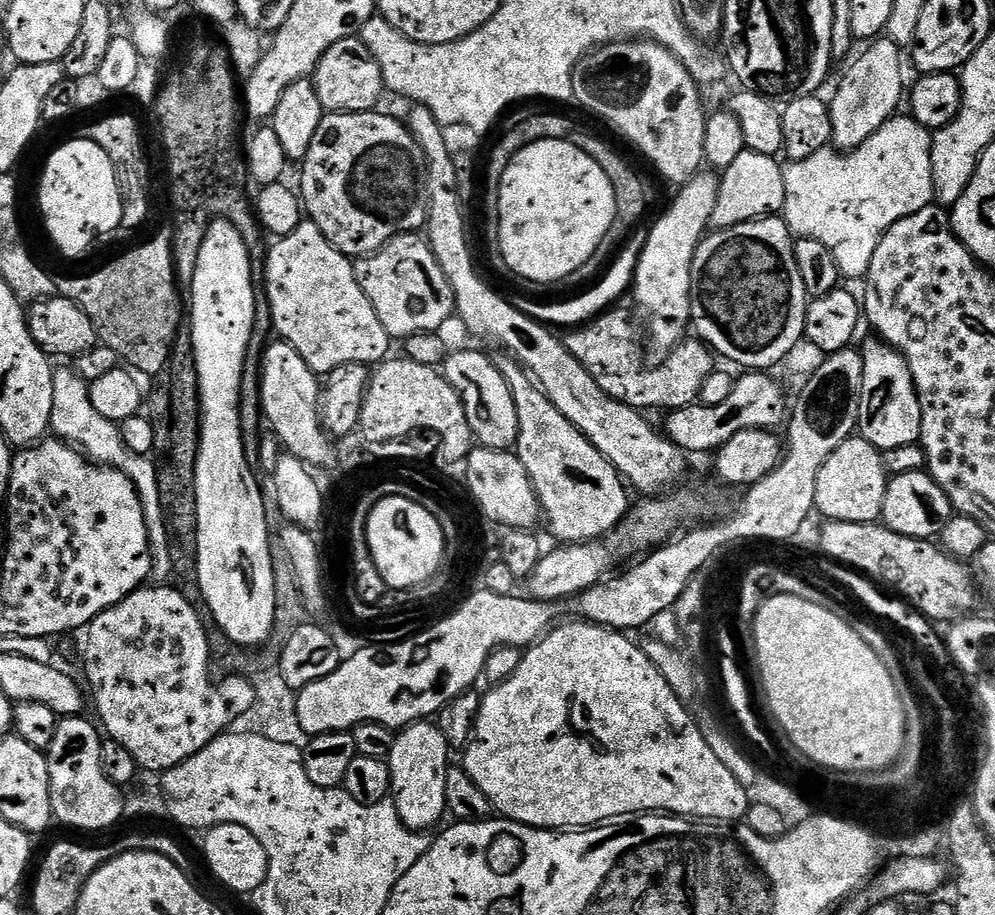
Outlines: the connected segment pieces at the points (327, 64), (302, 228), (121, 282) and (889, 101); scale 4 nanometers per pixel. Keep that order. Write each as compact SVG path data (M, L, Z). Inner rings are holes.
M359 35L334 42L326 54L316 63L314 73L316 93L328 112L370 112L386 96L382 70L374 54L361 42Z
M301 222L290 234L279 237L268 252L268 265L264 280L268 283L268 308L272 311L272 324L281 341L289 344L318 374L332 372L350 362L375 366L389 355L390 337L386 326L378 318L370 298L362 290L356 277L353 261L344 256L311 222Z
M167 235L156 236L153 240L138 245L133 252L110 261L93 276L59 277L56 280L56 290L63 299L77 304L88 315L90 322L94 322L94 330L103 347L114 350L125 365L131 366L137 373L145 372L145 377L151 378L168 367L172 347L176 345L176 335L182 326L180 292L176 289L175 271L177 272L172 258L171 239Z
M877 38L865 48L868 49L847 65L848 73L841 78L840 89L830 99L832 144L840 150L851 150L866 142L866 138L870 138L878 126L897 115L899 108L896 107L902 104L906 96L904 64L900 61L902 48L889 38Z

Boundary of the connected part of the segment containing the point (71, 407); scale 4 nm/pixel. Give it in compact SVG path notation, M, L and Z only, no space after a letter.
M71 367L53 371L52 381L54 382L54 410L52 411L51 431L55 433L64 443L72 445L73 448L84 453L89 461L95 462L101 466L110 468L119 468L121 472L126 473L129 478L136 484L136 492L140 495L140 501L144 504L144 516L148 520L149 529L156 530L161 527L162 521L165 519L165 509L160 506L160 486L158 483L158 468L151 464L147 455L136 455L124 444L121 429L115 423L106 418L102 418L102 414L98 414L98 410L94 410L94 402L90 398L89 381L83 380L76 371Z

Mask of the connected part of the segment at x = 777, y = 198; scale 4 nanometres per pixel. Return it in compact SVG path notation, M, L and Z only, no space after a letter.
M746 150L738 154L738 158L734 158L729 168L723 169L719 182L718 202L714 202L711 222L713 229L733 228L767 217L769 213L779 213L783 209L784 169L777 157Z

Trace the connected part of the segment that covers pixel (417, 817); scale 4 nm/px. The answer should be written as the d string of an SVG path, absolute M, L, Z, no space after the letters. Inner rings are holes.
M432 722L409 724L397 735L388 755L388 769L392 779L390 799L396 805L398 818L410 830L427 833L446 816L446 774L450 745L443 730Z

